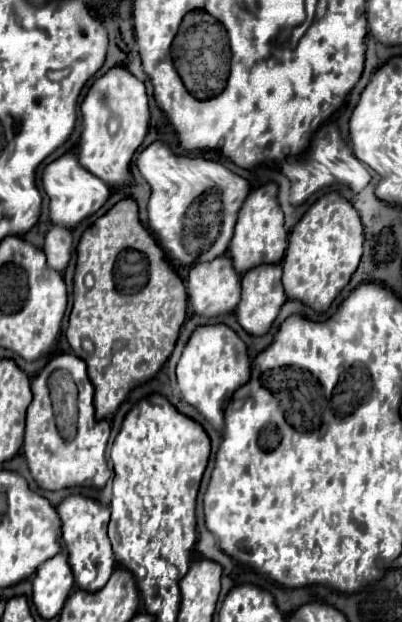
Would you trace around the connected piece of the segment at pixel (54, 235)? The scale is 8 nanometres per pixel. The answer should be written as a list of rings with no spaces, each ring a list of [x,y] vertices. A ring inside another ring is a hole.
[[[51,226],[51,230],[45,236],[45,254],[47,254],[47,262],[51,268],[55,268],[57,272],[63,272],[71,260],[71,232],[63,226]]]

